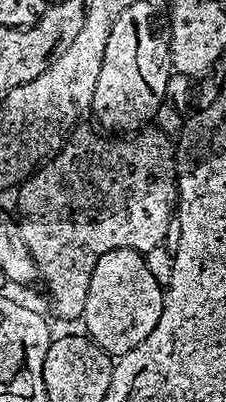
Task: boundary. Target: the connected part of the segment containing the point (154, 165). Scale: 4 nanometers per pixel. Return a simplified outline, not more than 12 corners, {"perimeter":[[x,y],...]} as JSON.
{"perimeter":[[154,126],[71,142],[18,185],[51,308],[78,321],[101,254],[173,223],[177,148]]}

